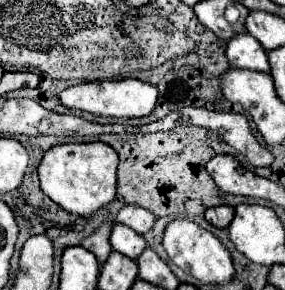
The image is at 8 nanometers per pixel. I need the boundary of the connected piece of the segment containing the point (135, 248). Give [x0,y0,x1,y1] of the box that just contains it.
[110,223,148,259]

